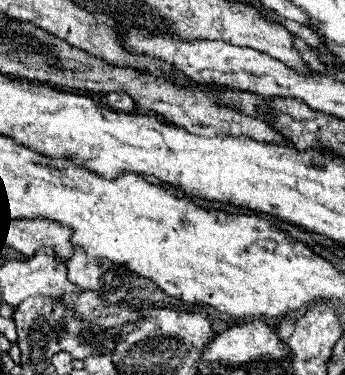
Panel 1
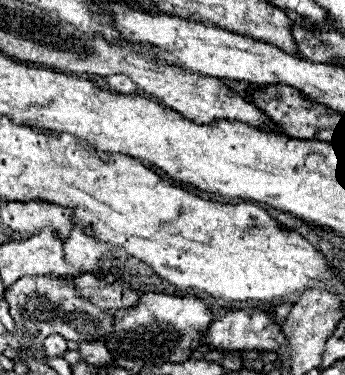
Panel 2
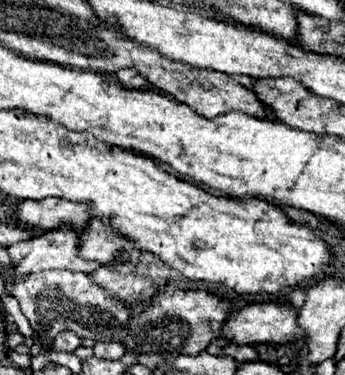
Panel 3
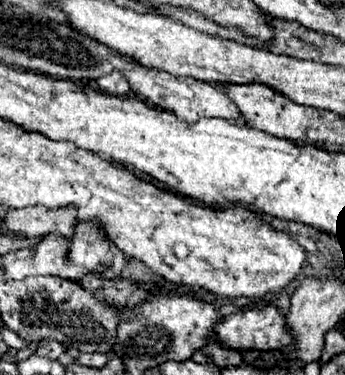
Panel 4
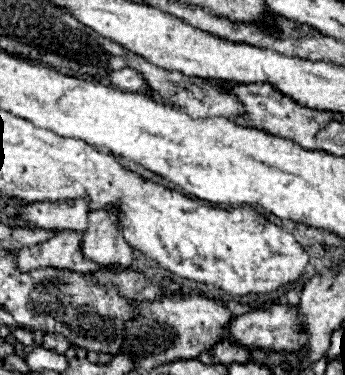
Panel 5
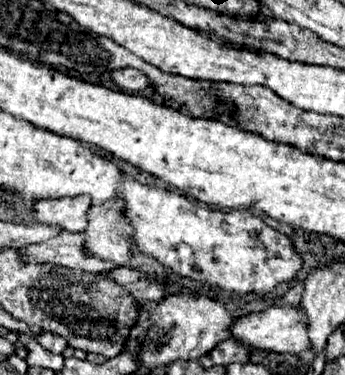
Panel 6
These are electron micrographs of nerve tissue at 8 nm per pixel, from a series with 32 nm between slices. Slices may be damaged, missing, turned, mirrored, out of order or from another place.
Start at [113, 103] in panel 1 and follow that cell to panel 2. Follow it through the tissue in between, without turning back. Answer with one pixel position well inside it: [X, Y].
[119, 83]

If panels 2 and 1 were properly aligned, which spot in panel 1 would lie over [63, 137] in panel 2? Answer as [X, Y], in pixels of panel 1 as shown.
[65, 154]

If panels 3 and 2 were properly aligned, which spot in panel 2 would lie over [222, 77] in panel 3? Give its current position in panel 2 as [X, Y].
[214, 83]

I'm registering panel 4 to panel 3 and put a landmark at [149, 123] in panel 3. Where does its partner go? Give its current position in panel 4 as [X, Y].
[130, 131]

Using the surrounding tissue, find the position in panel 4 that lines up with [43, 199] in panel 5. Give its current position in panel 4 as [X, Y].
[35, 204]

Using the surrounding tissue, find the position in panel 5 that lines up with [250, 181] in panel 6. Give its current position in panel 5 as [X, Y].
[251, 179]

